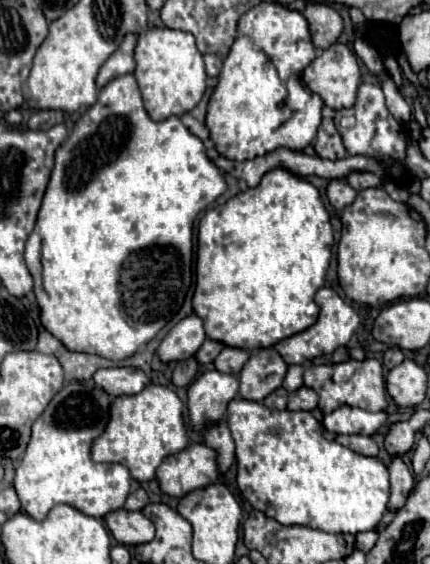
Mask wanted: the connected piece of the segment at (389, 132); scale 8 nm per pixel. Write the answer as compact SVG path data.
M359 84L357 90L357 102L351 108L341 108L335 110L335 126L343 138L343 144L347 148L347 152L353 154L363 154L369 158L383 158L383 156L393 156L397 160L397 164L389 170L391 178L397 182L405 182L407 172L401 166L403 158L405 158L405 146L407 146L407 132L405 128L389 114L387 106L385 106L385 96L381 86L375 84Z

